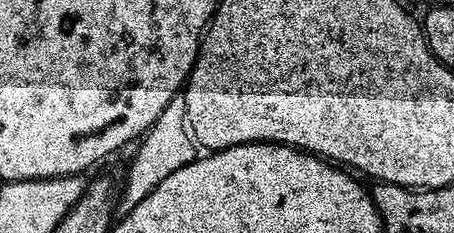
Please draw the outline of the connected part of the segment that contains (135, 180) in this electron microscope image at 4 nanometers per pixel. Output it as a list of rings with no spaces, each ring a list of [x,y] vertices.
[[[183,92],[170,99],[170,104],[166,105],[159,115],[158,121],[148,129],[138,146],[140,147],[128,167],[122,193],[120,195],[119,192],[116,201],[116,209],[121,216],[128,213],[130,209],[134,209],[134,205],[138,205],[139,201],[144,200],[158,184],[161,184],[175,170],[192,163],[198,157],[197,144],[188,128],[186,99]]]

